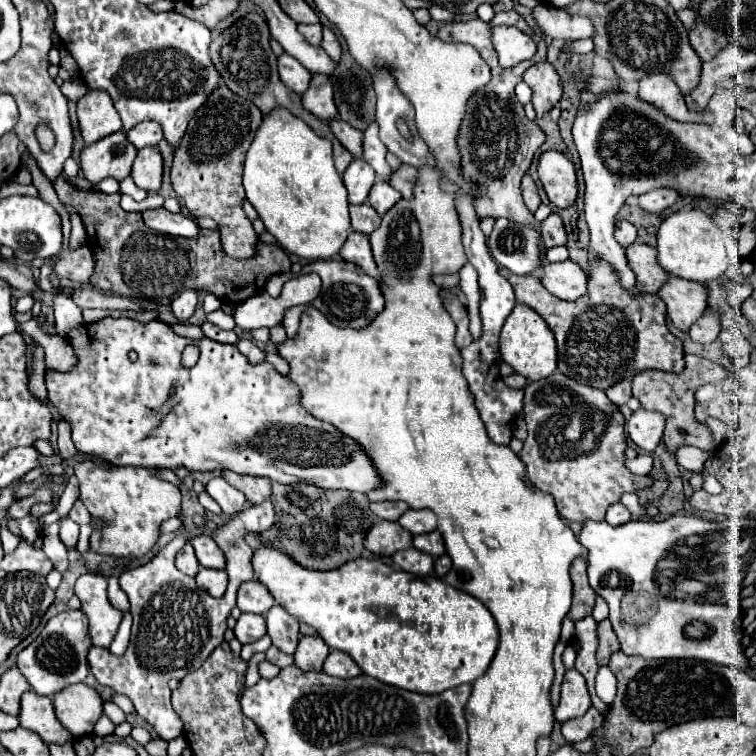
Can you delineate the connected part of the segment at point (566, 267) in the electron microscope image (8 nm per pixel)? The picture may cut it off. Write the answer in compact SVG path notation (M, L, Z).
M573 261L545 265L541 273L541 283L551 295L563 301L575 301L587 291L587 275Z

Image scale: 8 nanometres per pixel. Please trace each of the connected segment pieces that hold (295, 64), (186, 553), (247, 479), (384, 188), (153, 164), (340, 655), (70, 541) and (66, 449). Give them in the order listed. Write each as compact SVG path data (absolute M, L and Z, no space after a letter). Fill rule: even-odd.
M283 53L279 57L279 77L291 91L301 95L309 87L311 73L295 57L291 57L289 53Z
M185 543L185 547L177 553L177 559L175 559L175 567L189 575L189 577L195 577L195 573L199 571L199 563L197 563L197 557L195 557L195 551L191 549L189 543Z
M223 471L221 477L229 485L243 491L251 505L259 505L259 503L263 503L265 499L271 497L271 481L269 479L251 477L251 475L239 475L239 473L233 473L233 471Z
M381 179L373 185L373 189L369 193L369 203L379 215L385 215L399 199L401 199L401 193Z
M147 147L137 151L131 177L139 189L159 191L163 177L163 159L157 147Z
M331 651L329 657L325 659L323 671L327 675L331 675L331 677L341 677L341 679L357 677L361 673L357 663L347 653L343 653L343 651Z
M65 517L61 521L61 529L59 529L59 539L67 545L67 547L75 547L79 537L79 525L75 521L71 521L69 517Z
M66 421L58 422L58 453L63 460L74 458L78 452L71 439L71 427Z

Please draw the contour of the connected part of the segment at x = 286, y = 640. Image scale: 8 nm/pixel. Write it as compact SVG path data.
M273 605L273 609L265 615L265 621L267 635L271 637L273 645L283 653L293 653L299 643L299 621L295 621L295 617L289 617L289 613L279 605Z

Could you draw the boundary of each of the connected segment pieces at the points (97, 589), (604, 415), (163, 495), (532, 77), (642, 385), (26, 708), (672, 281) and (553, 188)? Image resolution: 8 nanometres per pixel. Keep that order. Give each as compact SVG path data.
M81 575L75 583L75 595L81 599L81 609L87 611L89 637L93 645L109 647L123 613L107 599L107 579L101 575Z
M555 371L551 377L527 385L523 413L529 437L525 439L519 457L527 465L527 479L537 489L553 495L557 511L567 521L577 523L583 523L587 519L603 521L607 507L617 503L623 493L637 493L653 485L653 479L649 475L635 475L625 467L627 449L627 437L623 431L625 419L603 391L579 385L577 381L571 381L567 375Z
M83 461L75 463L75 477L79 479L81 489L79 499L91 517L103 521L103 529L95 529L91 533L91 553L139 559L157 543L161 523L177 517L181 511L179 489L173 483L157 479L143 467L111 467L111 471L103 471L91 461Z
M541 61L531 65L525 71L523 81L533 89L533 107L537 117L543 117L551 107L559 103L563 89L559 85L559 75L551 63Z
M687 355L685 363L687 363L685 371L679 375L647 371L647 373L639 373L639 377L633 377L633 397L639 399L641 407L659 411L667 419L663 443L665 443L669 455L675 455L677 447L681 447L681 445L693 445L703 451L709 451L711 435L709 435L707 427L695 419L695 413L693 413L695 391L705 383L721 383L725 377L731 375L731 371L727 367L721 367L721 365L717 365L709 359L703 359L699 355Z
M27 691L21 697L19 725L23 729L35 731L47 745L65 743L71 739L71 733L55 717L51 697L43 697L33 691Z
M669 277L657 295L667 305L667 317L679 331L689 331L707 307L707 289L701 283L679 277Z
M545 151L539 157L539 179L549 201L559 207L571 207L577 199L577 175L571 159L561 151Z

